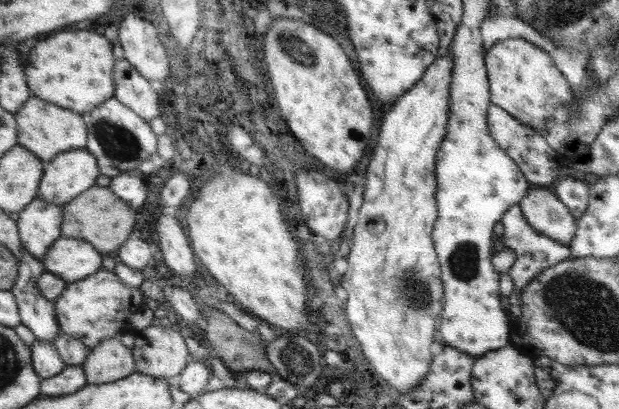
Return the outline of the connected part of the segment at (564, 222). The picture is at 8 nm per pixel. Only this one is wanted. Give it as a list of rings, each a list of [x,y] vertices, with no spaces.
[[[529,189],[519,201],[519,209],[533,231],[571,249],[571,241],[577,233],[577,219],[553,193],[545,189]]]

